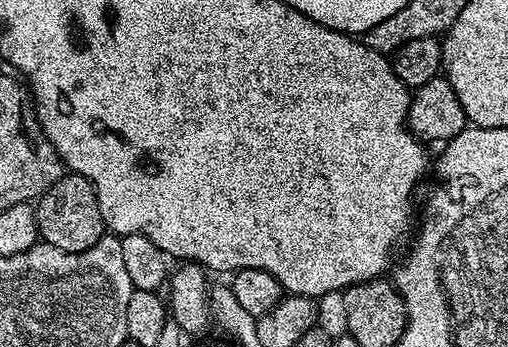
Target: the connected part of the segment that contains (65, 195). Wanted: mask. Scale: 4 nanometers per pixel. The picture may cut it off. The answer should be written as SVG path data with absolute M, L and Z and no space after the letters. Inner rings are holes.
M64 174L36 201L38 234L45 243L65 252L83 252L94 248L108 229L98 201L98 191L82 176Z

